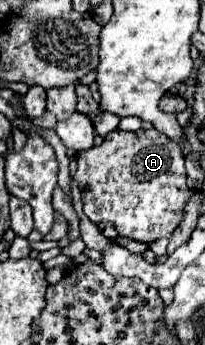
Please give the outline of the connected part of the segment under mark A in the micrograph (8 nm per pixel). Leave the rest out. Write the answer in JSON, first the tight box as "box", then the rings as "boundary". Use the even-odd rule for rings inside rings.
{"box":[73,129,189,243],"boundary":[[[115,129],[101,145],[79,153],[73,179],[81,191],[83,211],[93,223],[109,221],[121,237],[141,243],[171,237],[181,221],[183,205],[189,199],[185,157],[179,145],[157,129],[145,129],[141,133]]]}

